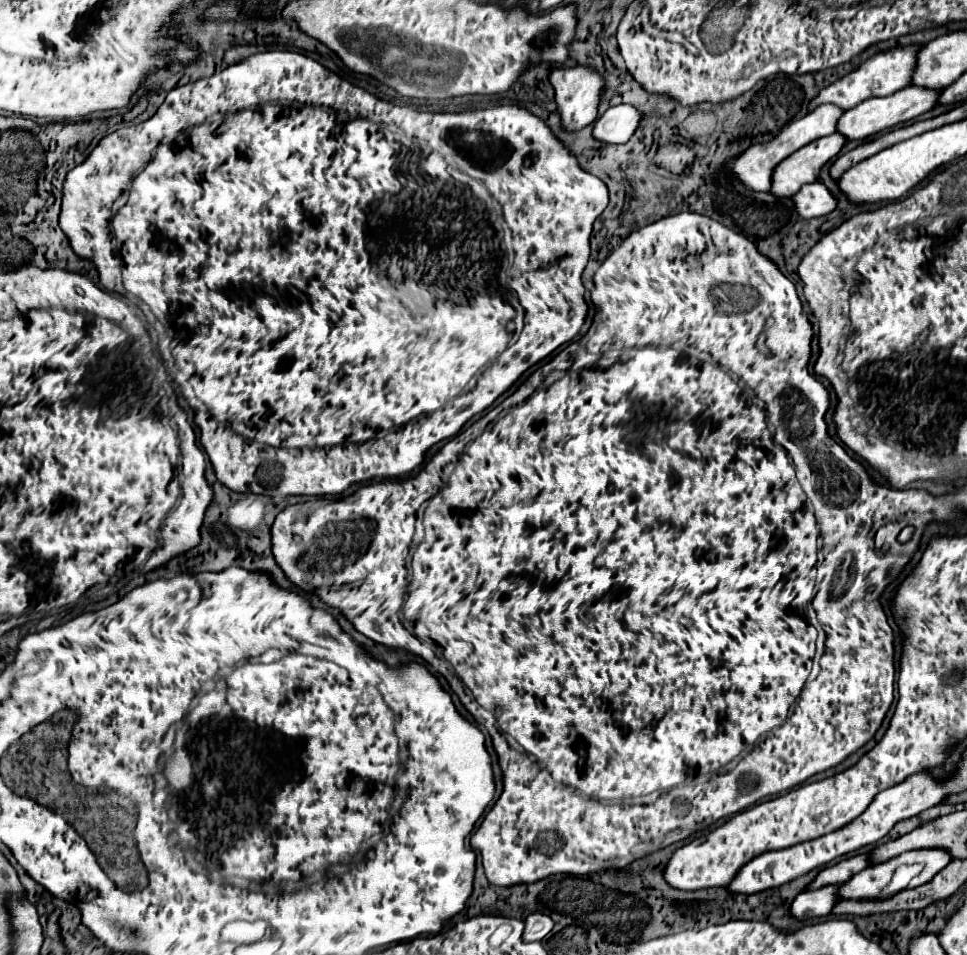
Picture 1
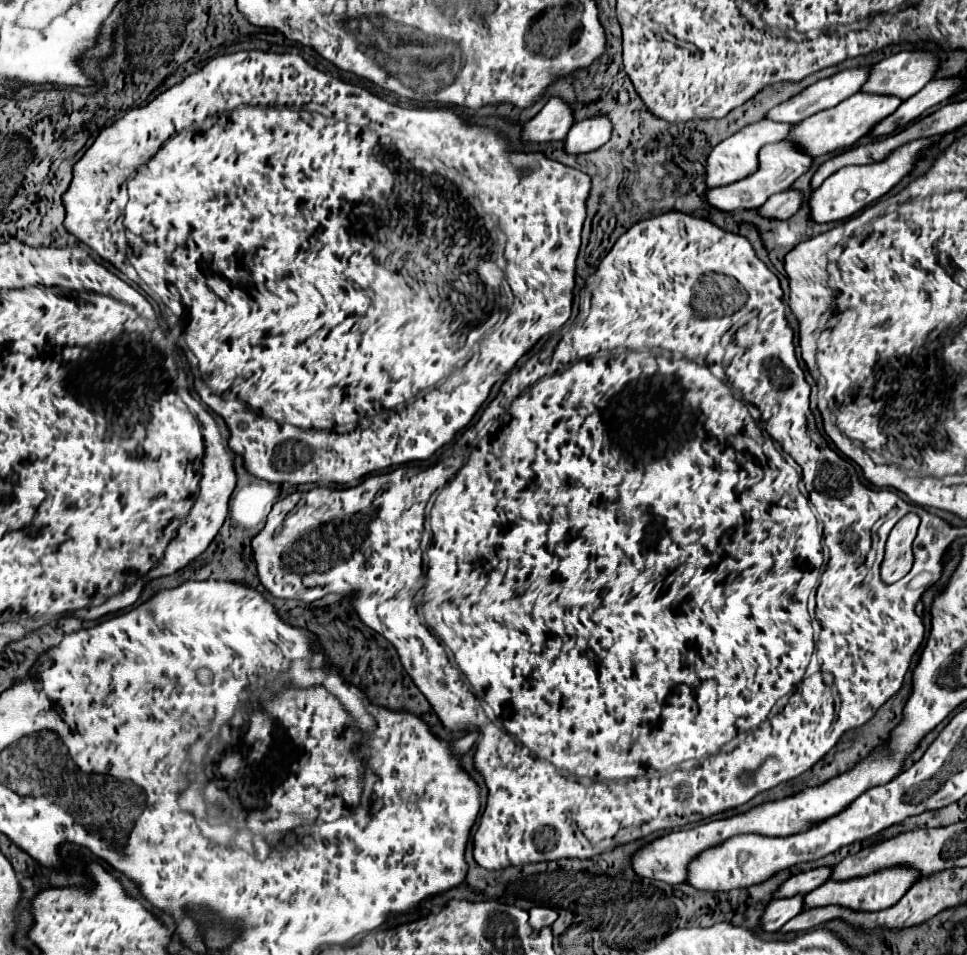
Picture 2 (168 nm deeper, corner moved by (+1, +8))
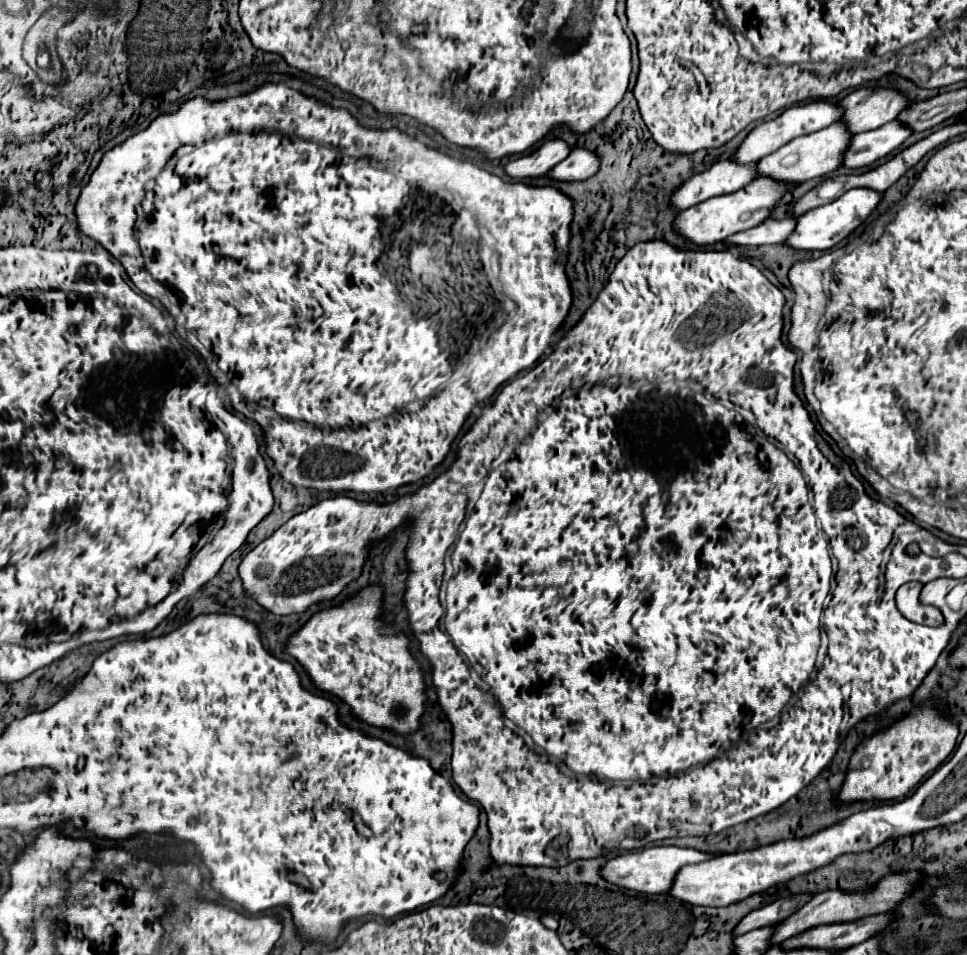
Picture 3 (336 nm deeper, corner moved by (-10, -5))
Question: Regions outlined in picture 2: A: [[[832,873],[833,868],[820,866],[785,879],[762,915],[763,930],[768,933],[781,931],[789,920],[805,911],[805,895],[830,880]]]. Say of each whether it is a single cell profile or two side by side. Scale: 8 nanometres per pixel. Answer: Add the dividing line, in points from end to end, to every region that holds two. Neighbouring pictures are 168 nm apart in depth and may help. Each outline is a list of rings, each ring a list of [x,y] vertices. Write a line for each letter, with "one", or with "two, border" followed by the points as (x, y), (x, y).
A: two, border (804, 895), (802, 893), (795, 893), (787, 897), (773, 898)

